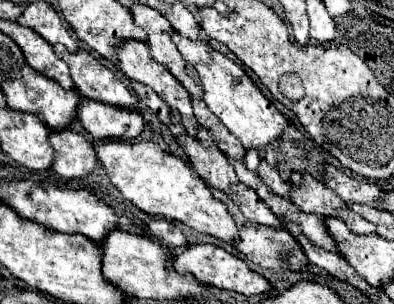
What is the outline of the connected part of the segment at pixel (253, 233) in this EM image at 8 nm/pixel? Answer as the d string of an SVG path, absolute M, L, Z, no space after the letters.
M215 190L213 196L217 196L223 204L227 204L229 206L229 212L233 212L233 218L237 220L237 228L241 232L241 244L237 244L237 250L243 252L249 262L253 262L255 266L261 266L261 268L269 268L269 270L301 272L301 262L307 262L307 258L305 258L305 252L303 252L301 244L287 230L273 232L273 228L265 228L265 226L253 224L253 222L245 220L245 216L241 214L239 206L233 200L229 200L229 194Z

